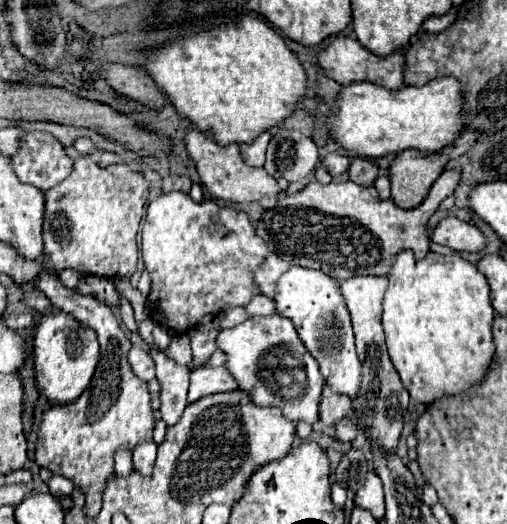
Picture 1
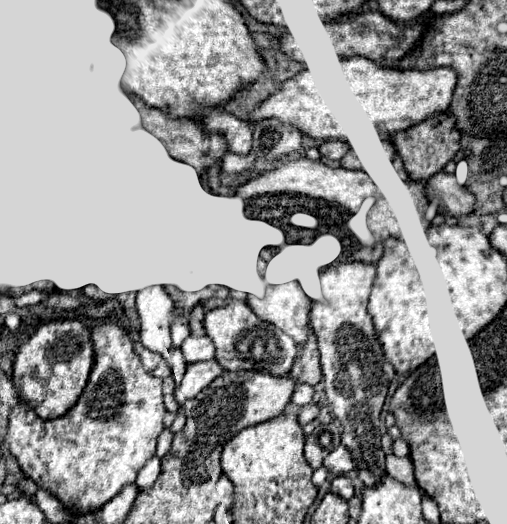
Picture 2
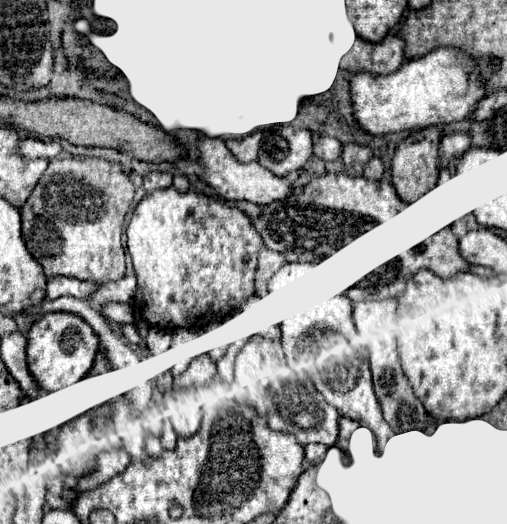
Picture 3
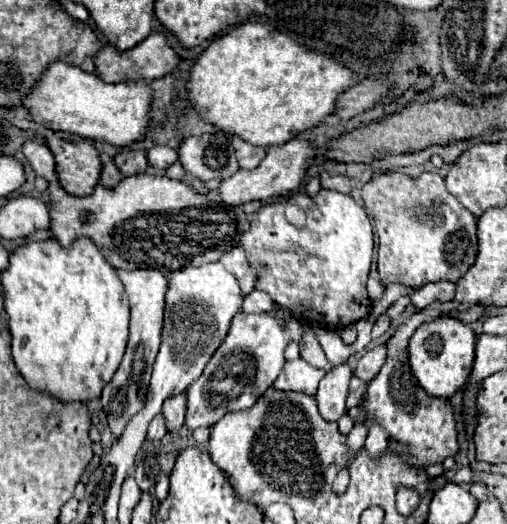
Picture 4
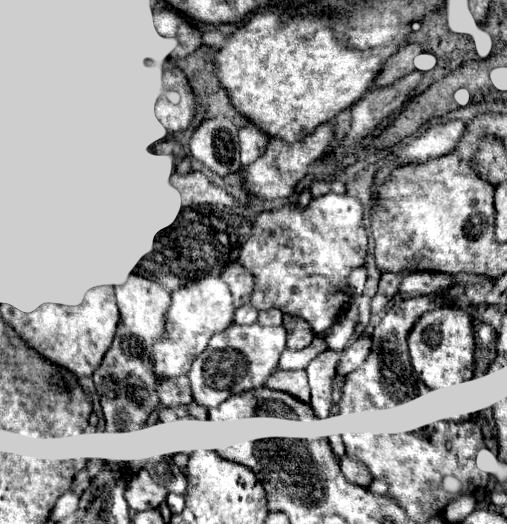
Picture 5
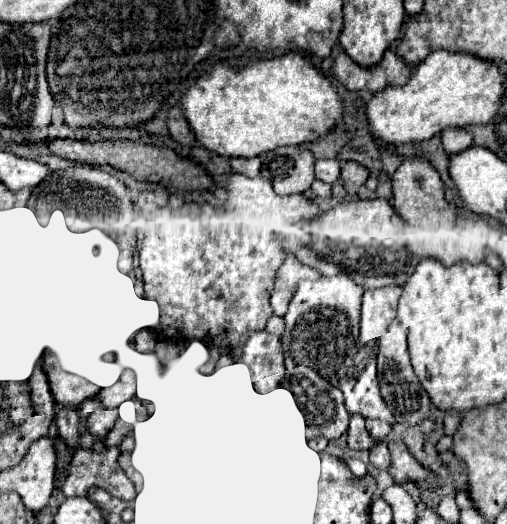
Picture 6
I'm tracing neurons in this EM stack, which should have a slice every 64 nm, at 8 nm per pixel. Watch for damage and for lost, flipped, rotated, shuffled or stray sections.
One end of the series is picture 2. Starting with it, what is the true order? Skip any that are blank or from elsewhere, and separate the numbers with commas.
2, 5, 1, 4, 3, 6

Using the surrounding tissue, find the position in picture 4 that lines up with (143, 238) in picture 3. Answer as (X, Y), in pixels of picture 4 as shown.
(355, 240)

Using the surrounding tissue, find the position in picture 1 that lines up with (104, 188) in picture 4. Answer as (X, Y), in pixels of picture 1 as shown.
(388, 201)

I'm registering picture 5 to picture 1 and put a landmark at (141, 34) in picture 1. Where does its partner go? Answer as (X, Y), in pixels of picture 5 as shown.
(373, 32)

